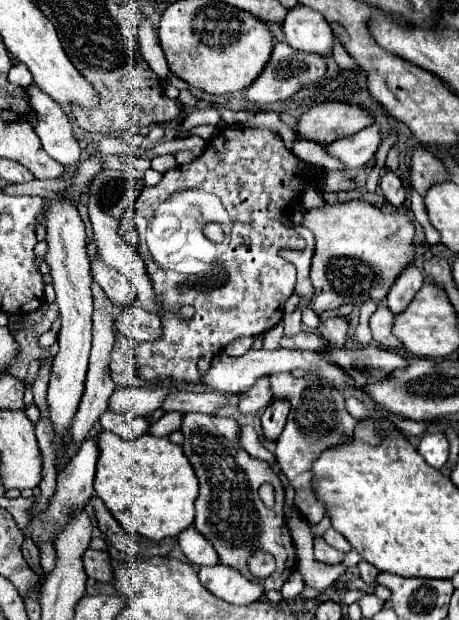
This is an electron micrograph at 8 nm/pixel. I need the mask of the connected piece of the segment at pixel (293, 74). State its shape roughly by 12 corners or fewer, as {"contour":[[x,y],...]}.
{"contour":[[277,42],[247,90],[261,106],[323,78],[325,58]]}

